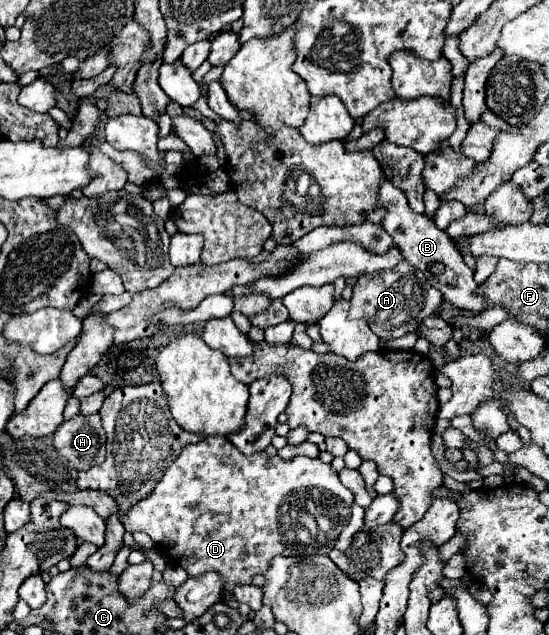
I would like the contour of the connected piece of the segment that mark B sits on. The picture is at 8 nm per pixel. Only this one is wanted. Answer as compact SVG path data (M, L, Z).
M383 179L381 185L379 185L379 205L385 209L385 217L381 221L381 225L385 227L385 231L393 237L393 241L397 243L397 247L401 249L403 257L413 265L417 267L425 277L427 281L439 289L443 293L443 297L447 301L451 301L455 307L459 309L465 309L465 311L471 311L471 313L483 313L485 309L489 309L489 301L487 297L479 295L477 293L477 283L473 279L473 271L465 265L461 253L455 249L451 237L441 231L431 217L427 215L417 215L409 203L407 203L407 197L401 189L397 189L391 181Z

